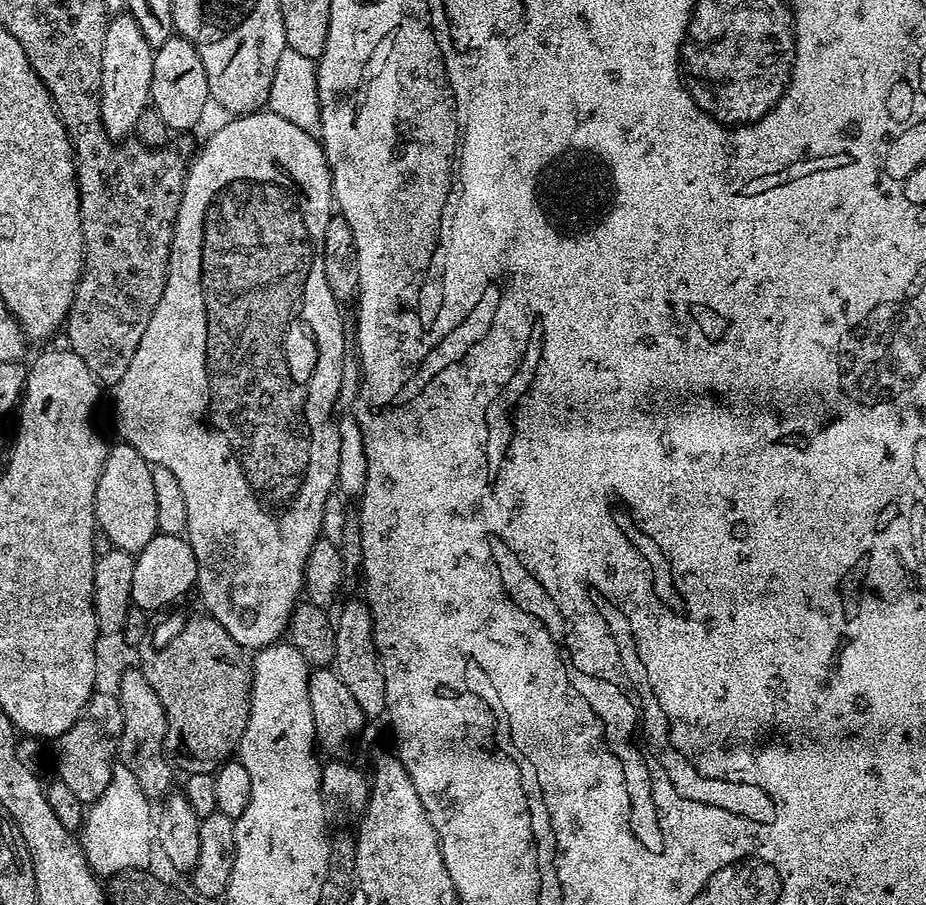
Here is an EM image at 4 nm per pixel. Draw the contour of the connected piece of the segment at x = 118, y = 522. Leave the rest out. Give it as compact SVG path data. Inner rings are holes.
M123 442L113 443L102 466L102 478L98 478L96 495L96 523L99 531L113 548L133 554L141 552L158 534L158 506L154 503L153 465L134 450L134 446Z

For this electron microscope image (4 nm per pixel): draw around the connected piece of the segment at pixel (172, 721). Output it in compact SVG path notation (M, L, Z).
M201 614L192 616L168 641L164 648L156 652L152 642L139 645L139 667L144 673L146 682L154 686L154 694L158 694L158 702L166 710L168 723L168 739L171 751L181 756L178 768L181 773L211 772L229 759L239 749L240 739L246 730L246 722L250 718L250 702L252 701L252 656L241 644L234 642L230 634L213 616Z

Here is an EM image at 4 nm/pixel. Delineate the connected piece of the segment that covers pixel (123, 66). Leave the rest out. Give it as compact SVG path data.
M127 14L113 15L108 22L106 38L102 42L102 82L100 83L100 117L109 137L123 142L136 131L138 117L142 110L150 107L152 95L150 82L154 62L154 50L146 38L142 38L142 30L138 30L138 22Z

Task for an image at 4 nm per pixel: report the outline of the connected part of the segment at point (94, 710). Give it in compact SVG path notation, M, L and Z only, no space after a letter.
M103 690L93 692L84 712L76 719L74 726L66 730L54 741L56 747L55 775L73 794L85 802L96 800L110 786L114 761L118 756L120 739L124 733L124 719L119 695Z

